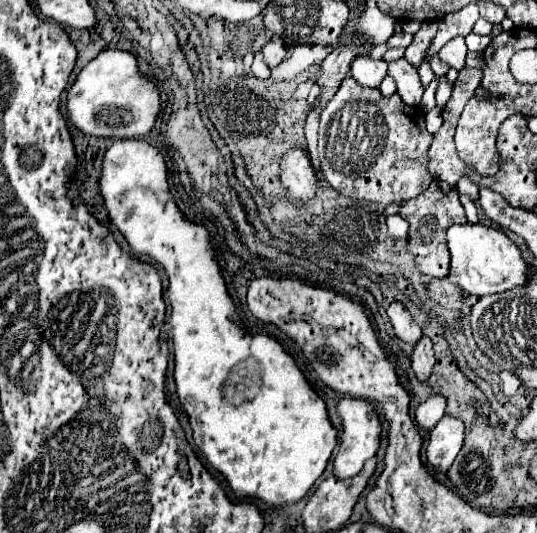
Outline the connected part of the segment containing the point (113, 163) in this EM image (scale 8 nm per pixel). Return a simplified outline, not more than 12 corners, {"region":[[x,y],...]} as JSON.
{"region":[[118,139],[100,191],[168,275],[174,379],[236,497],[300,501],[336,447],[324,399],[236,323],[160,151]]}

